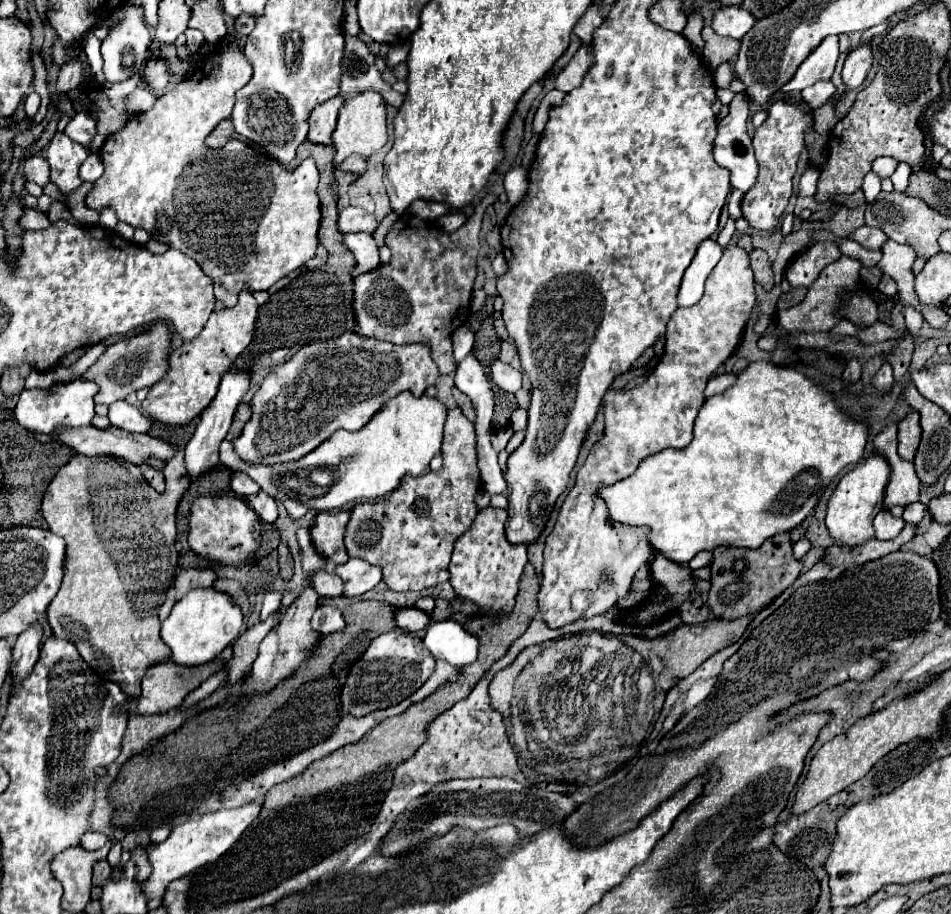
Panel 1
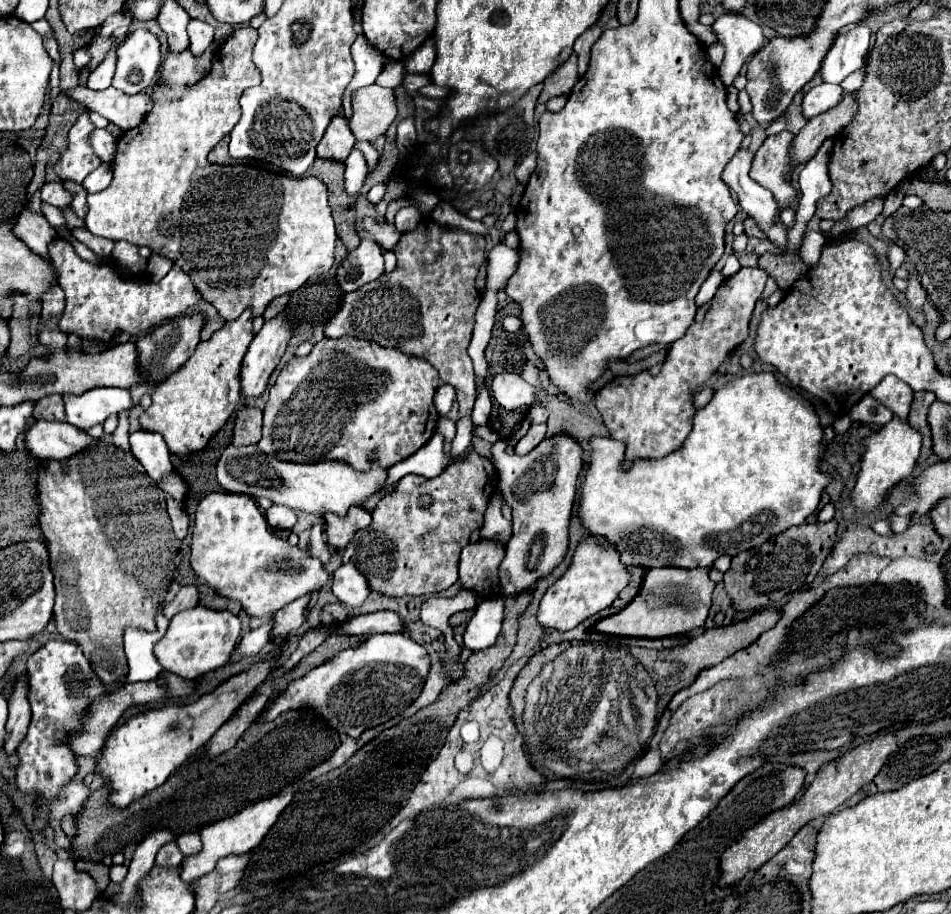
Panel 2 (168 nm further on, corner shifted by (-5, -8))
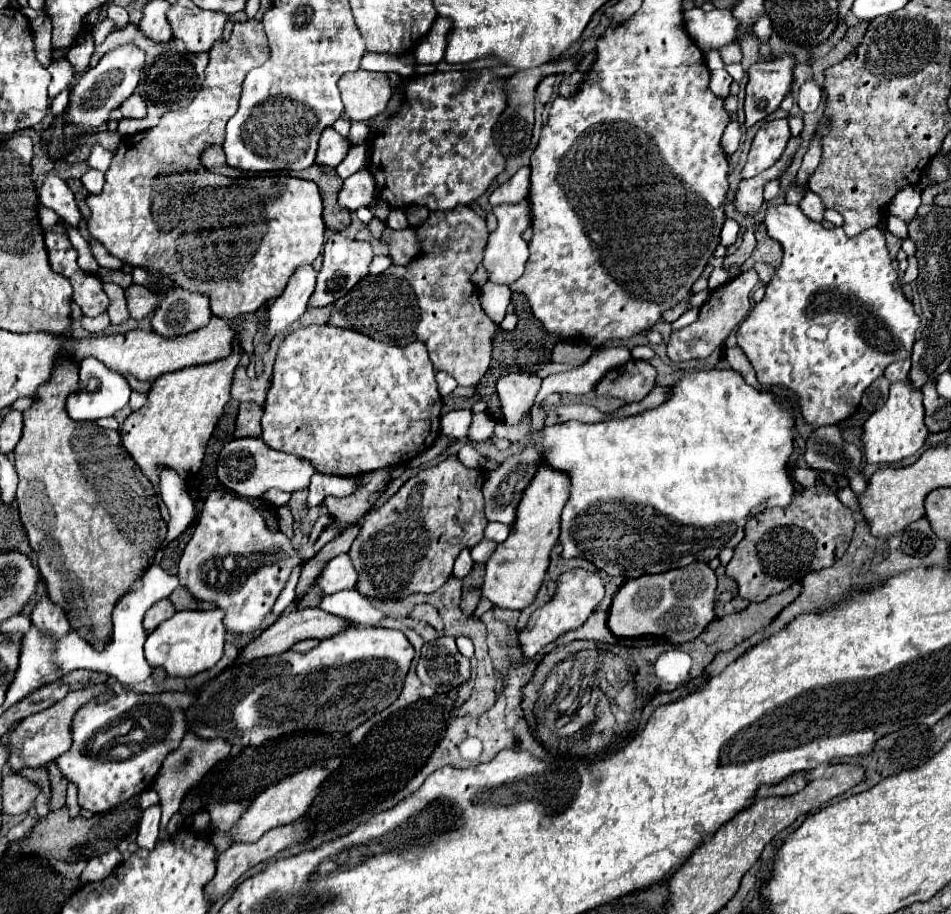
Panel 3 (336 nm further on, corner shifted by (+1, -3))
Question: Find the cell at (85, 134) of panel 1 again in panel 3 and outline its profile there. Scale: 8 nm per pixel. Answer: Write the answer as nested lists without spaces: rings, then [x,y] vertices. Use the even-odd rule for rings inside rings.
[[[94,143],[92,151],[90,151],[90,157],[88,157],[88,165],[96,167],[100,171],[106,171],[108,165],[110,165],[110,161],[112,161],[112,153],[106,151],[104,147],[100,147],[98,143]]]

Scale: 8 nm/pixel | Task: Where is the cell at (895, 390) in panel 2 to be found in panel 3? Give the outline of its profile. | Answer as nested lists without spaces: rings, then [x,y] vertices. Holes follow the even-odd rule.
[[[896,361],[892,365],[886,367],[884,371],[884,377],[890,381],[890,383],[896,383],[896,381],[906,381],[908,379],[908,371],[910,371],[910,361]]]

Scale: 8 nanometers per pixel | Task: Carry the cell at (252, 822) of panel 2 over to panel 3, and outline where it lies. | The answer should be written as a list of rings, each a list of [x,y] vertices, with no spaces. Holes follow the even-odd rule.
[[[310,767],[310,769],[302,769],[294,775],[288,775],[286,779],[278,781],[276,785],[268,787],[266,791],[259,793],[254,801],[250,803],[250,807],[244,809],[244,813],[240,815],[240,819],[228,829],[228,835],[234,843],[254,843],[256,839],[260,839],[264,833],[268,833],[270,829],[278,827],[278,825],[286,825],[286,823],[294,823],[298,817],[302,817],[312,799],[316,797],[322,781],[328,777],[328,769],[324,767]]]

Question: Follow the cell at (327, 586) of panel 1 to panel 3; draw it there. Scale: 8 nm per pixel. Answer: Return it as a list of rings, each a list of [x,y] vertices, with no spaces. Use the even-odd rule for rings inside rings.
[[[214,489],[196,519],[178,565],[178,577],[194,597],[212,601],[224,609],[226,629],[242,635],[260,627],[262,617],[270,613],[282,587],[286,587],[290,571],[302,563],[304,557],[294,549],[290,539],[280,531],[268,531],[262,515],[248,501],[224,489]]]

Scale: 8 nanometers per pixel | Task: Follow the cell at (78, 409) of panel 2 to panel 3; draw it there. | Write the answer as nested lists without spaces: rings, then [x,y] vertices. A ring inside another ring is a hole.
[[[88,357],[80,363],[80,371],[78,371],[78,391],[68,395],[66,401],[66,411],[74,421],[96,421],[100,417],[112,417],[116,411],[120,411],[122,407],[128,405],[130,399],[130,385],[128,381],[118,375],[108,371],[100,361]]]

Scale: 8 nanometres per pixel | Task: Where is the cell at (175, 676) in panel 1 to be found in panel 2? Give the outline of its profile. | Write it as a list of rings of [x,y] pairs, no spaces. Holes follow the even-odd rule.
[[[166,672],[164,676],[166,676],[166,680],[168,680],[168,686],[166,686],[166,688],[160,688],[154,680],[152,680],[152,684],[122,684],[120,688],[110,690],[110,692],[106,692],[104,696],[92,700],[92,704],[88,706],[88,712],[86,712],[84,716],[80,716],[80,728],[70,730],[70,732],[66,734],[66,738],[64,738],[64,742],[70,744],[70,748],[72,748],[72,752],[74,752],[76,756],[98,756],[98,754],[100,754],[100,748],[102,748],[102,744],[104,744],[104,740],[106,740],[106,736],[108,736],[108,732],[110,732],[110,730],[114,728],[114,724],[122,718],[124,710],[128,710],[130,706],[136,706],[136,704],[156,702],[156,700],[160,700],[164,694],[174,694],[174,696],[180,698],[180,696],[188,696],[188,694],[194,690],[194,682],[190,682],[190,680],[180,680],[180,678],[176,678],[176,676],[168,674],[168,672]]]

